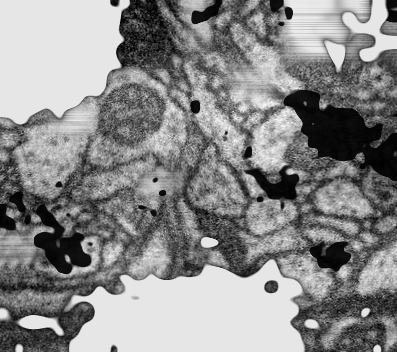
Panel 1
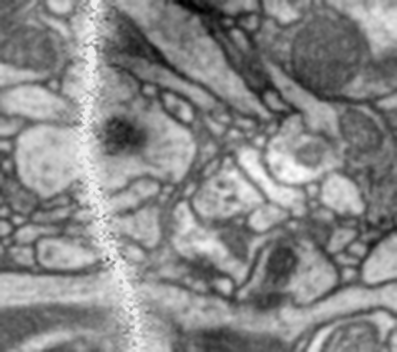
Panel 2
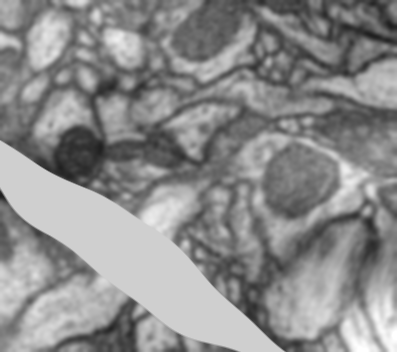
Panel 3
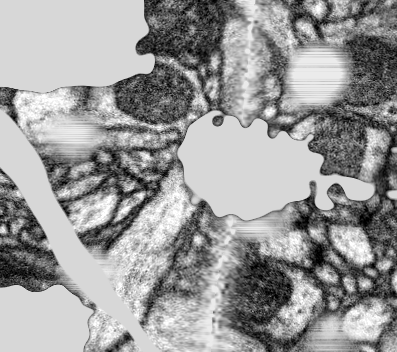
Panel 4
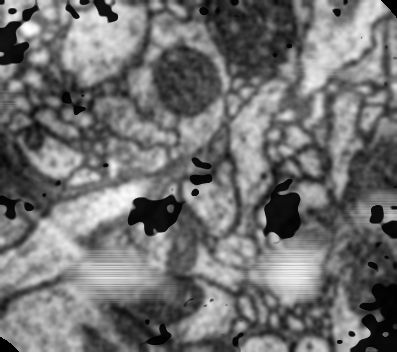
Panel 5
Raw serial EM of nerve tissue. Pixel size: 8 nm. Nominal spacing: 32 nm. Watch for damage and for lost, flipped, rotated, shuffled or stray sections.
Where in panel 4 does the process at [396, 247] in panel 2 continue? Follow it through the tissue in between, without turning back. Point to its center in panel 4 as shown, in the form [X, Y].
[363, 323]

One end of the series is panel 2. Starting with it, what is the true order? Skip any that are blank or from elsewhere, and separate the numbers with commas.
2, 1, 5, 3, 4

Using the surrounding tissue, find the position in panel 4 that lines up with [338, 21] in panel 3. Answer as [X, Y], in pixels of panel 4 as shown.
[307, 3]

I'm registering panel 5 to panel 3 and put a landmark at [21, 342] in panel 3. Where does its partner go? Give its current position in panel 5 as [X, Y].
[0, 279]

